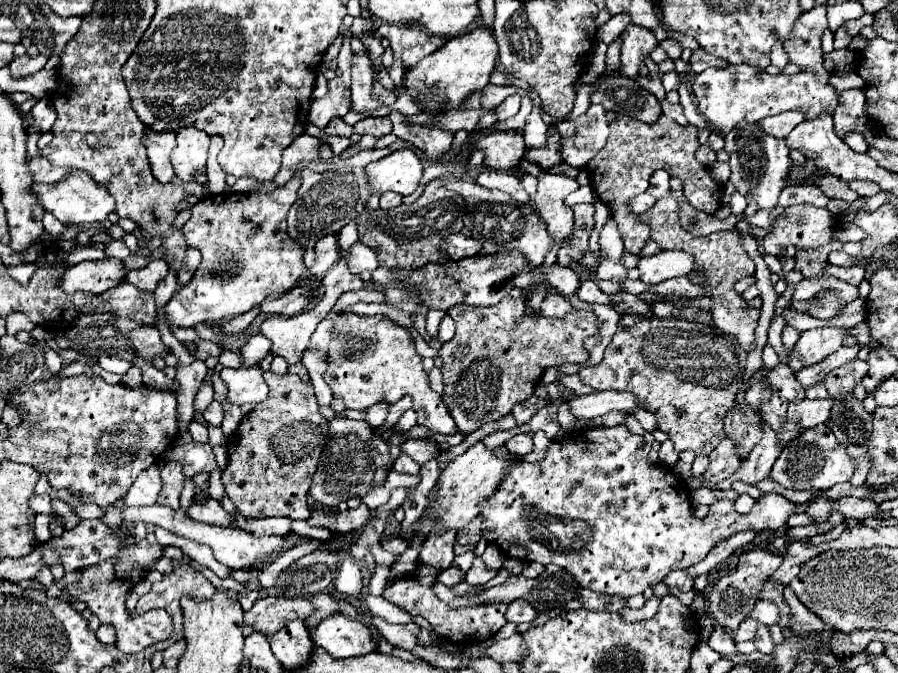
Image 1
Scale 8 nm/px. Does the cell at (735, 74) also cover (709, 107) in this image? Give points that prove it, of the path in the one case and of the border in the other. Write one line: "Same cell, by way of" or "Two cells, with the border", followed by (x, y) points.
Same cell, by way of (724, 92)

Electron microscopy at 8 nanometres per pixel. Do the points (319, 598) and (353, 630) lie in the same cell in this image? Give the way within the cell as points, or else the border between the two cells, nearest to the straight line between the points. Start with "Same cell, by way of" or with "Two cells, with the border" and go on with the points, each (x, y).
Two cells, with the border (309, 630), (313, 626), (318, 626), (326, 617), (330, 617), (334, 613), (343, 613), (353, 620), (360, 618)

